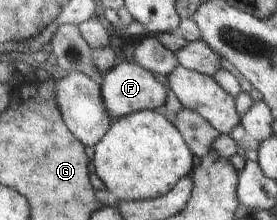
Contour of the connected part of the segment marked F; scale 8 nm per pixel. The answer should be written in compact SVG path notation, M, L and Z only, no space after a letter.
M122 62L122 64L116 66L106 74L105 84L102 86L104 100L110 108L110 114L118 119L166 106L168 104L168 90L170 88L162 80L158 80L158 76L154 72L134 62Z

